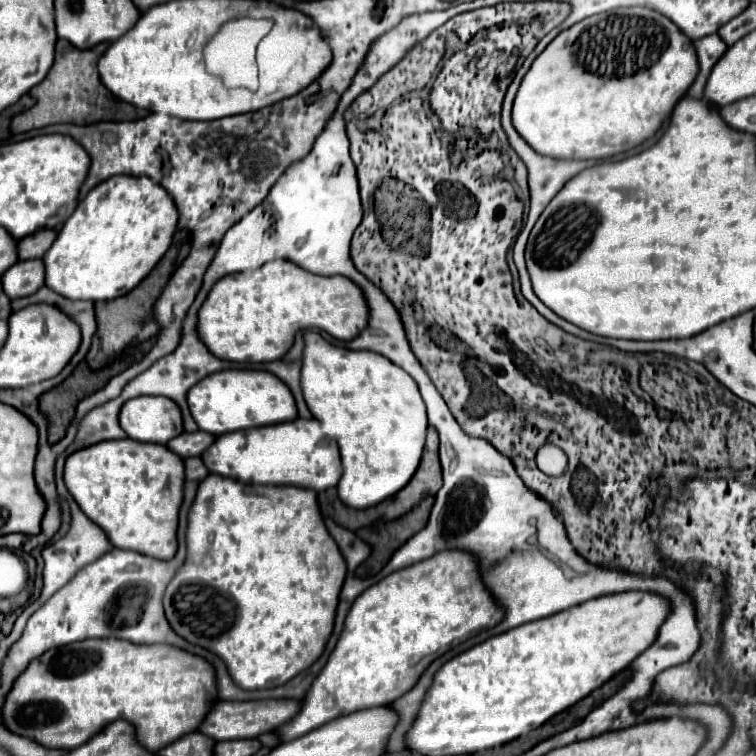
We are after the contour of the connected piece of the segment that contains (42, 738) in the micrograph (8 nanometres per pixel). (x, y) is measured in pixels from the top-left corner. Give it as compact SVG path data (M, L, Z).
M93 638L61 648L51 648L31 660L5 696L1 718L9 732L25 736L45 748L59 750L77 748L87 742L91 734L97 734L103 726L115 720L127 720L135 726L137 742L145 750L157 752L183 734L197 730L199 722L209 712L209 704L213 704L215 698L215 672L199 656L193 656L169 644L145 646L117 638Z

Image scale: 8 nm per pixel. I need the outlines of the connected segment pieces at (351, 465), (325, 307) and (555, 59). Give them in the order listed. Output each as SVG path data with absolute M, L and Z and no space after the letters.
M307 332L303 340L305 348L301 358L301 392L313 418L317 418L323 424L325 434L335 438L339 444L343 476L337 484L337 494L345 506L355 510L377 506L379 502L395 496L419 466L427 435L427 411L419 388L415 380L409 378L409 374L405 374L399 366L381 354L367 350L355 352L349 348L333 346L317 332Z
M273 260L265 266L241 274L231 274L221 278L205 298L197 314L197 336L207 346L207 350L219 360L229 362L273 362L279 360L293 344L295 332L305 328L319 328L337 340L353 340L363 328L369 310L365 310L365 300L359 296L357 286L349 278L333 276L323 278L305 272L289 260Z
M617 8L563 30L531 64L517 90L511 122L537 152L559 160L601 160L651 138L697 76L693 42L663 14L649 8Z

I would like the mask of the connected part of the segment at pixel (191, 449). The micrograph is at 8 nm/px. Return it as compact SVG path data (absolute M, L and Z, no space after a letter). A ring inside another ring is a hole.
M193 432L193 434L179 434L175 436L173 440L167 442L167 448L173 450L177 456L181 458L189 458L189 456L201 456L209 446L211 442L215 440L213 434L205 434L205 432Z

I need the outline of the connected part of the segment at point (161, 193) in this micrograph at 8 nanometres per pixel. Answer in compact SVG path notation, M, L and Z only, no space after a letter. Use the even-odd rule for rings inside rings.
M113 176L95 186L75 208L69 220L63 224L53 246L43 254L45 286L69 300L113 300L133 290L159 262L171 244L177 226L177 210L163 186L157 186L151 178Z

